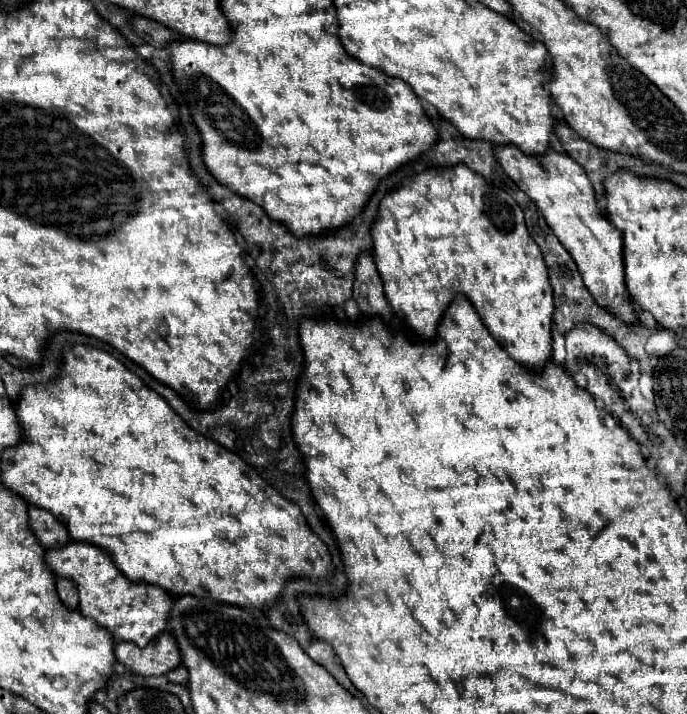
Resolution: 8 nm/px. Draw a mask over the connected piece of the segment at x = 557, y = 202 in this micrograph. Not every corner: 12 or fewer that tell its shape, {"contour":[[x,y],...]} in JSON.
{"contour":[[495,146],[601,308],[639,322],[623,234],[567,154]]}

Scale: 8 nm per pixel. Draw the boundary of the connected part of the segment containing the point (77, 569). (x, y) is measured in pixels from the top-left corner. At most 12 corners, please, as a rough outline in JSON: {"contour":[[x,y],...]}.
{"contour":[[51,548],[79,610],[117,640],[147,646],[167,630],[171,596],[135,584],[105,550]]}

